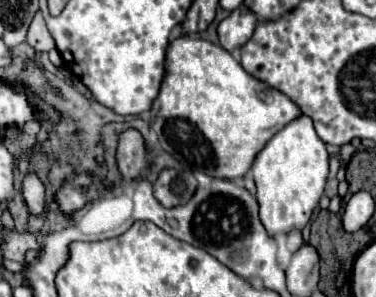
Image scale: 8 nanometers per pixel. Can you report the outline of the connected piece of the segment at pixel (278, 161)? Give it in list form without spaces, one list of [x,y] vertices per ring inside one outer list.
[[[305,114],[289,122],[281,128],[257,154],[251,172],[257,184],[257,200],[259,200],[259,218],[263,226],[273,236],[287,234],[293,228],[303,228],[313,210],[319,204],[319,198],[325,190],[327,174],[329,174],[329,154],[325,150],[325,142],[317,136],[313,128],[313,120]]]

